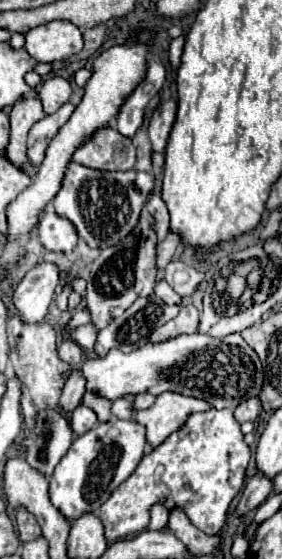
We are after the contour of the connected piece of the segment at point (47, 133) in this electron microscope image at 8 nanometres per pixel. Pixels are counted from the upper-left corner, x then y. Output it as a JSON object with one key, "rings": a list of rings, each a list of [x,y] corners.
{"rings":[[[66,103],[54,115],[46,115],[42,121],[32,125],[32,129],[28,133],[28,161],[32,165],[38,167],[42,163],[48,143],[60,131],[60,127],[70,119],[72,111],[74,111],[74,105]]]}

